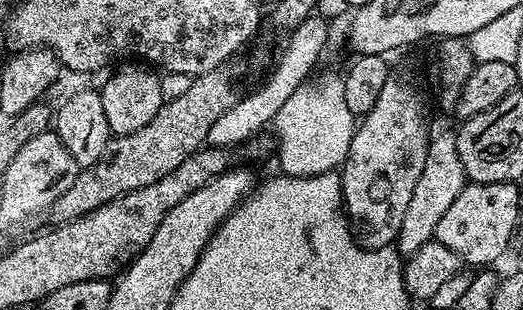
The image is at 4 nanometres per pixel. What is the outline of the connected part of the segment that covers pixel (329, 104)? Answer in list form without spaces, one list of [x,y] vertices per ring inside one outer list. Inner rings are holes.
[[[339,77],[324,78],[321,82],[308,80],[303,86],[290,96],[290,100],[283,104],[274,121],[275,137],[278,139],[278,154],[280,150],[280,166],[285,175],[290,178],[305,178],[315,174],[327,174],[343,167],[344,159],[348,157],[350,140],[354,136],[358,125],[357,115],[350,112],[346,105],[344,83]]]

